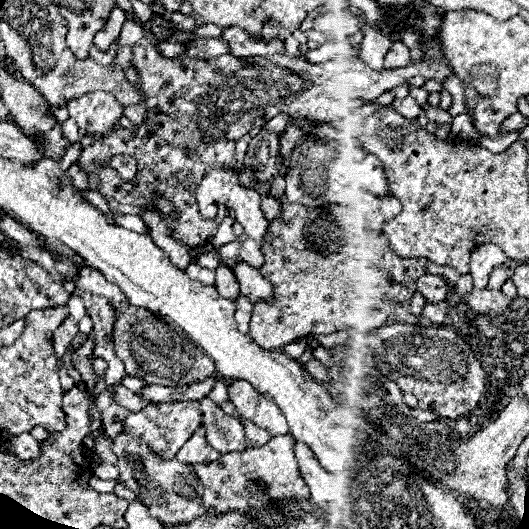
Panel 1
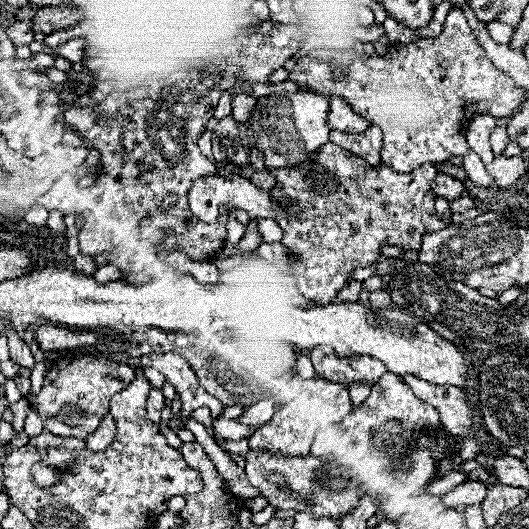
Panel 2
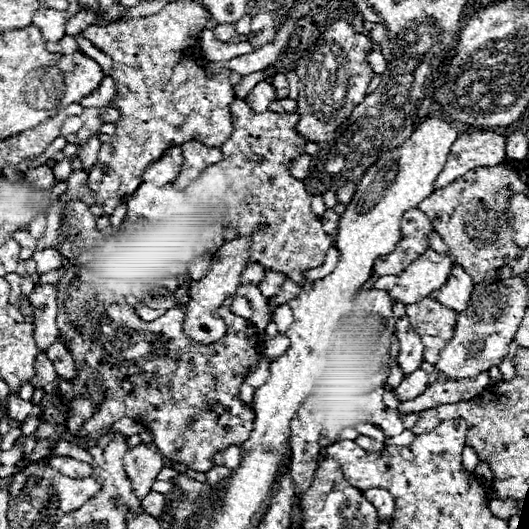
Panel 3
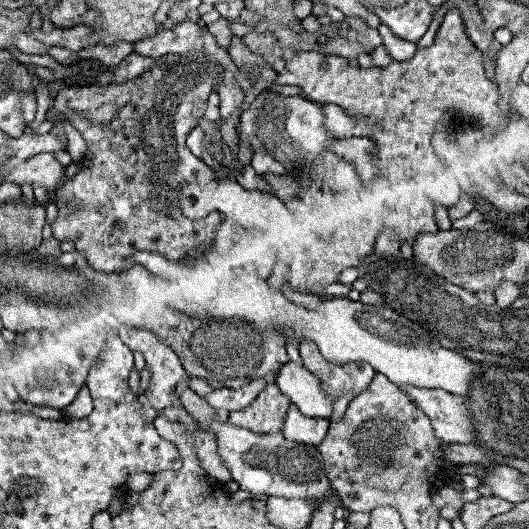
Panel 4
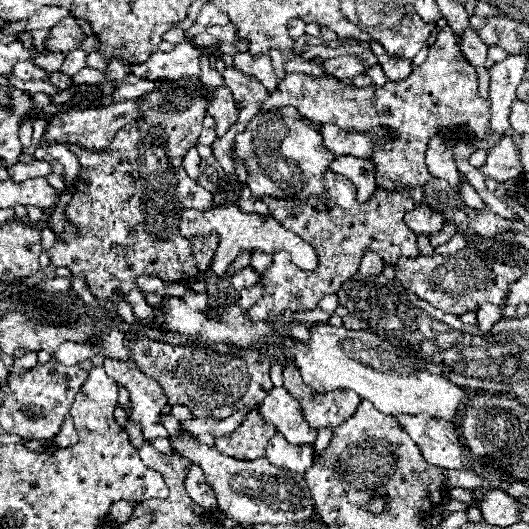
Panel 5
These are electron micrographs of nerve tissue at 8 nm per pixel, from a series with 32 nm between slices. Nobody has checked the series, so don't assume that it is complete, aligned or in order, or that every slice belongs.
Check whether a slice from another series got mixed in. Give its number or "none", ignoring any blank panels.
none

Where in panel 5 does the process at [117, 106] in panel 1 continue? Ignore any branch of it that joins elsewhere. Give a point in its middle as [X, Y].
[36, 192]

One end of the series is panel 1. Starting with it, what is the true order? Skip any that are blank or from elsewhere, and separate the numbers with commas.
1, 2, 3, 4, 5

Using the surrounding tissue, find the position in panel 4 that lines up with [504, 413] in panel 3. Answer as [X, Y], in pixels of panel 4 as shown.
[196, 505]

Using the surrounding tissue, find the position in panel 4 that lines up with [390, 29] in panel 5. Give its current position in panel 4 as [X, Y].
[397, 10]

